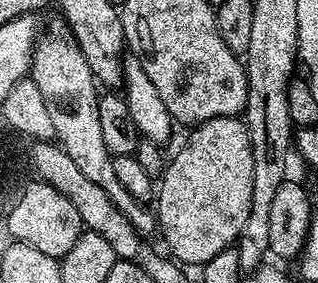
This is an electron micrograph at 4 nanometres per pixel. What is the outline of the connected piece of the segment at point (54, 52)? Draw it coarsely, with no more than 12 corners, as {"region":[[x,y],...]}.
{"region":[[61,17],[29,77],[57,145],[139,234],[155,211],[128,196],[100,132],[100,86]]}

